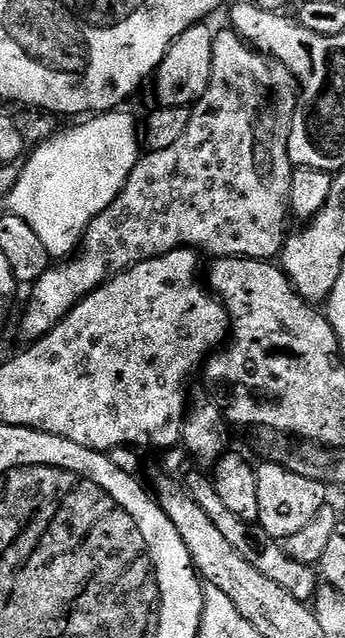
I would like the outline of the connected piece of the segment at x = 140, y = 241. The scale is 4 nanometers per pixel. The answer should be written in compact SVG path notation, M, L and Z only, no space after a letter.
M225 28L221 34L219 31L213 37L212 43L214 44L212 78L208 81L208 87L204 95L191 107L190 124L186 124L182 136L178 136L178 140L174 140L174 144L170 144L170 148L166 148L162 152L154 152L153 154L145 153L136 161L136 166L130 172L130 176L126 180L126 184L124 185L124 189L121 190L120 195L85 228L76 253L71 255L63 264L49 266L48 271L38 281L31 283L32 299L29 300L28 307L24 310L24 319L20 322L20 330L28 337L28 340L42 338L45 334L51 332L80 303L80 299L85 298L87 294L93 294L96 289L110 281L116 274L121 274L122 271L128 270L132 266L136 266L140 262L145 262L151 258L161 258L163 254L169 254L171 250L195 248L200 252L209 250L212 256L222 258L259 258L261 260L275 259L280 251L283 250L286 231L289 229L290 184L292 183L292 172L294 169L292 156L288 149L288 141L292 135L292 117L296 115L298 83L292 77L292 73L285 70L279 62L249 46L231 28Z

